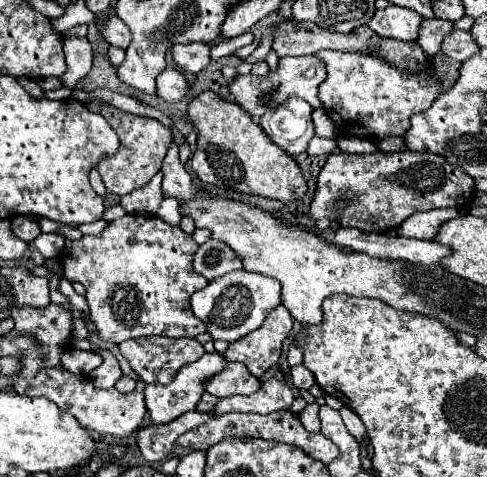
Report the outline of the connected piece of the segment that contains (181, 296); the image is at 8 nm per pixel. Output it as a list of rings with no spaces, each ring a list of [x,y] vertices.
[[[125,214],[113,222],[107,222],[101,234],[81,236],[79,240],[65,240],[63,268],[67,280],[77,280],[85,286],[91,320],[97,324],[101,340],[121,344],[129,338],[143,336],[143,332],[157,332],[161,336],[195,338],[205,332],[205,324],[191,312],[189,298],[193,292],[207,286],[207,282],[193,270],[193,254],[197,252],[195,240],[179,226],[169,226],[159,216],[135,216]]]

